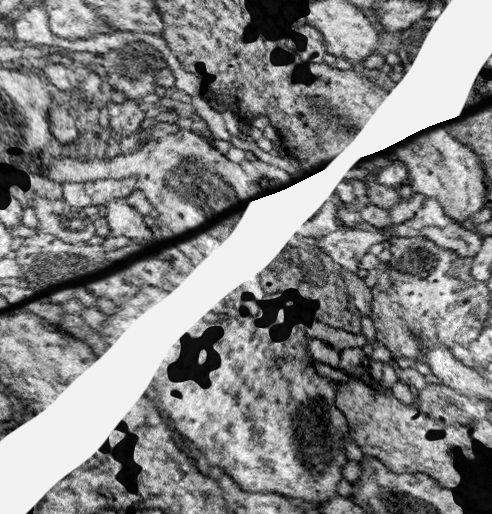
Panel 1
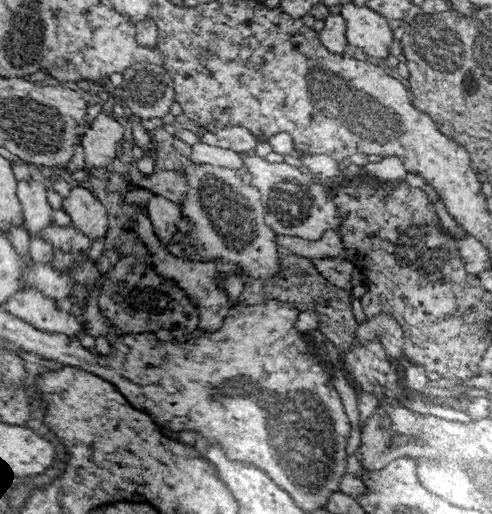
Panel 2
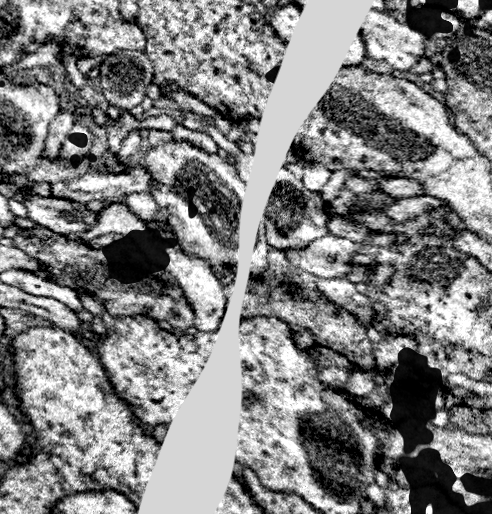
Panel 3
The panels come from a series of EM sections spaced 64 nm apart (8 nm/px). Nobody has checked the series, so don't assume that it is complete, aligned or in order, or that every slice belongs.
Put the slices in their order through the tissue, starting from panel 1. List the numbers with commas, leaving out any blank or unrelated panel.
1, 3, 2

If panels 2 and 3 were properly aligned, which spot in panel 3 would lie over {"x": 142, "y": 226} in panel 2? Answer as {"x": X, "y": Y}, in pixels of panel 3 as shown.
{"x": 126, "y": 221}

